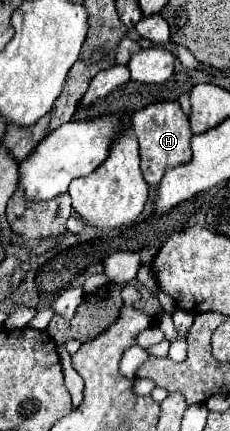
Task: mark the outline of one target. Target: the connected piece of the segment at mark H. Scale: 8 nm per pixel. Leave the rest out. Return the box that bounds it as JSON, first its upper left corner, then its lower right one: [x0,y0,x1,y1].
[133,101,193,185]

